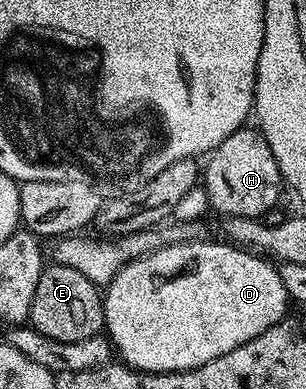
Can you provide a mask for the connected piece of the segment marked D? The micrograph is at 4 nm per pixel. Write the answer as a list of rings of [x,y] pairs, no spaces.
[[[179,241],[177,245],[167,245],[161,249],[155,249],[144,257],[134,259],[128,265],[123,265],[114,275],[114,279],[106,286],[102,293],[102,304],[104,306],[104,329],[114,350],[121,362],[130,369],[138,369],[142,373],[185,373],[188,369],[196,369],[199,365],[210,363],[210,359],[218,359],[218,355],[226,355],[226,351],[234,351],[234,347],[242,347],[242,343],[250,343],[262,331],[274,327],[278,322],[285,320],[284,313],[290,306],[290,298],[286,287],[282,287],[280,270],[271,260],[257,255],[247,249],[241,249],[231,243],[220,241]]]

